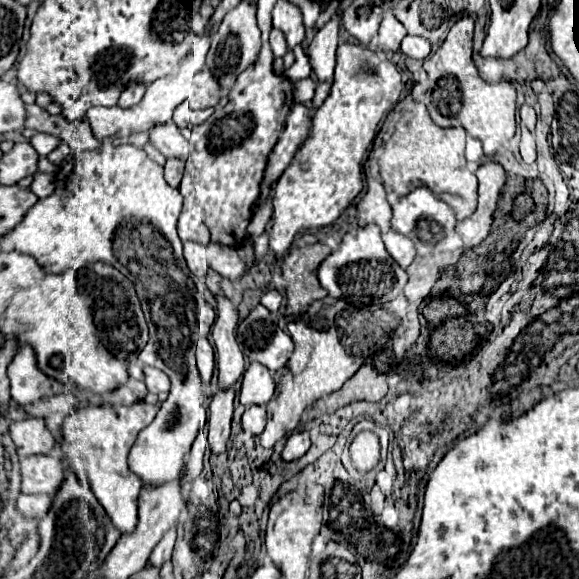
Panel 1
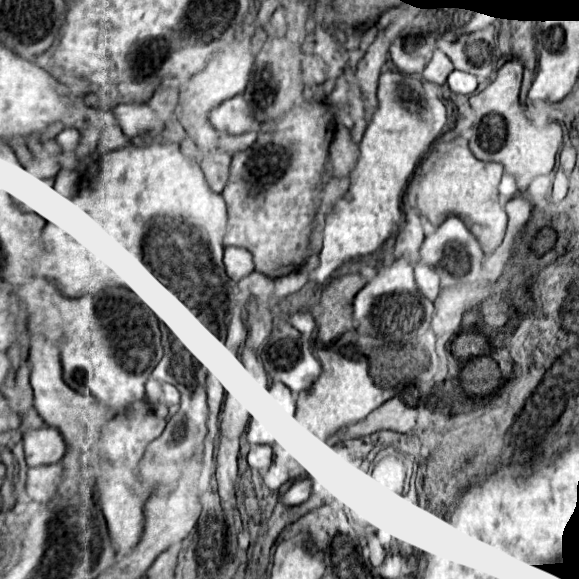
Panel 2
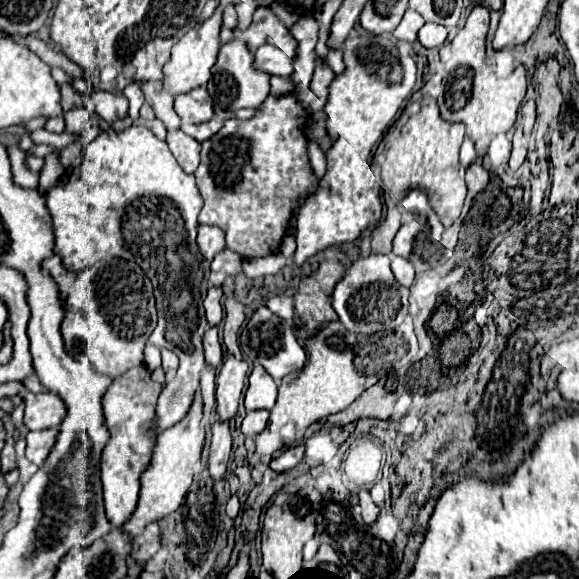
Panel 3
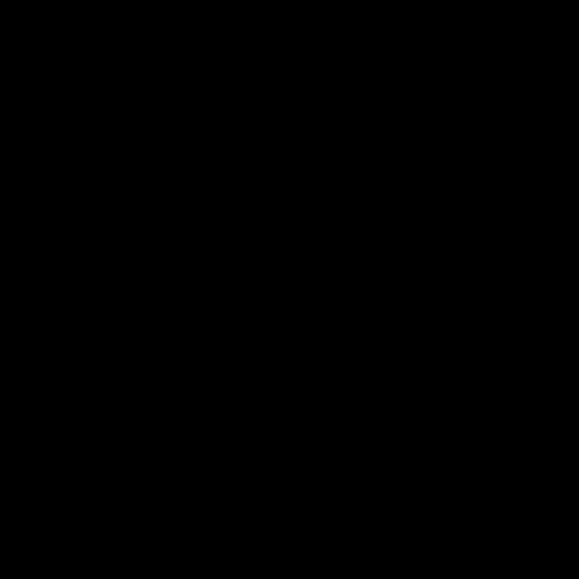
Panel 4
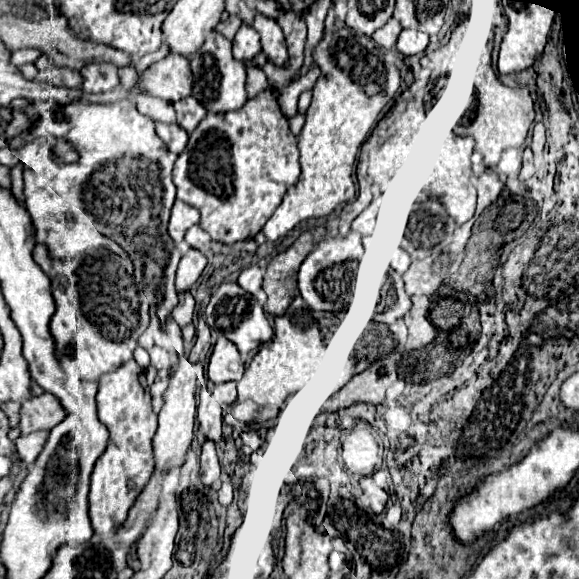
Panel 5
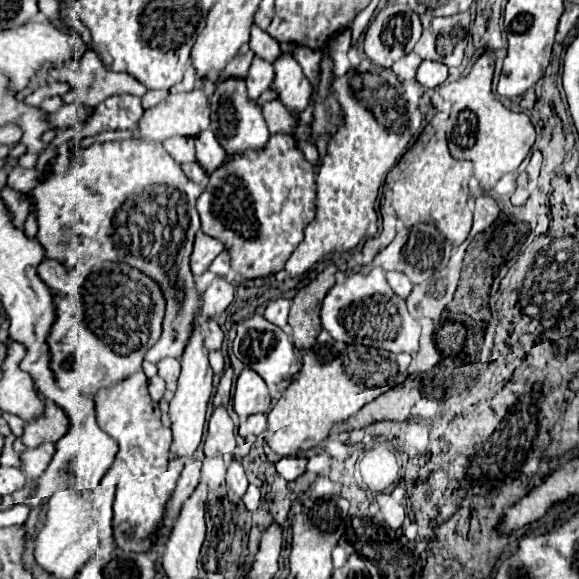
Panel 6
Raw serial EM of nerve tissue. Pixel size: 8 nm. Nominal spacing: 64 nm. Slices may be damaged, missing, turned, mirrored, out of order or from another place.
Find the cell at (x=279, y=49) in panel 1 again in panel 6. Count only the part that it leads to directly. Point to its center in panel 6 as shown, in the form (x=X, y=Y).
(x=261, y=74)

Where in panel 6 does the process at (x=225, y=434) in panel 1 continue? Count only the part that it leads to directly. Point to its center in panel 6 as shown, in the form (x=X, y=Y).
(x=236, y=480)

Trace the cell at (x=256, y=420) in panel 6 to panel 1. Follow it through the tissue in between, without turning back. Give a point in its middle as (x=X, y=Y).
(x=255, y=418)

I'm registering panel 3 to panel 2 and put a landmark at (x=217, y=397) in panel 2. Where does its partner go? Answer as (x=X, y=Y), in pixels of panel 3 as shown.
(x=213, y=362)

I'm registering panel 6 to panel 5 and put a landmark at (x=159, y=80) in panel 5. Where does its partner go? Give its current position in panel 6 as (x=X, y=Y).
(x=181, y=113)

